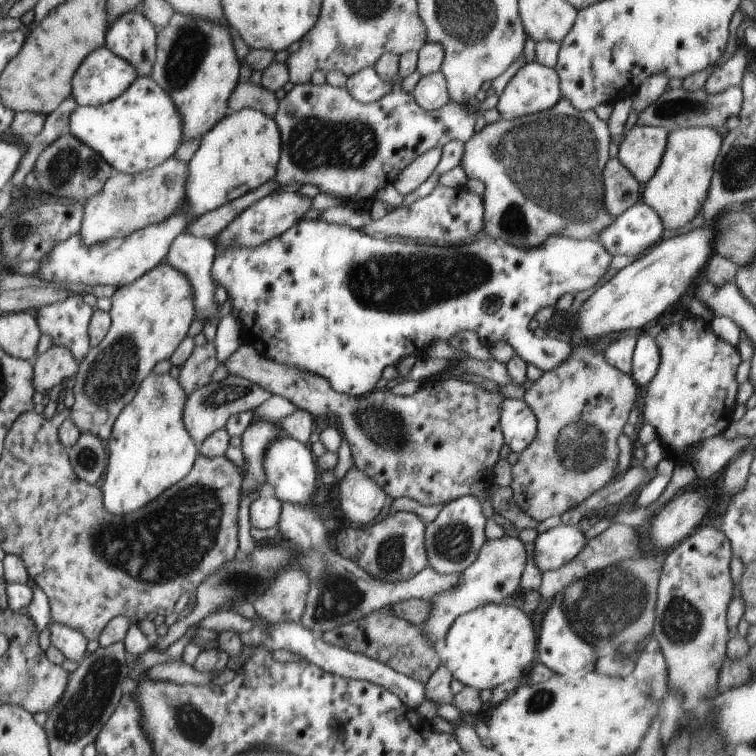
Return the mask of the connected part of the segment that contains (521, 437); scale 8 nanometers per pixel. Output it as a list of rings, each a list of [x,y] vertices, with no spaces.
[[[506,398],[500,408],[500,426],[505,443],[520,454],[534,440],[537,418],[524,400]]]

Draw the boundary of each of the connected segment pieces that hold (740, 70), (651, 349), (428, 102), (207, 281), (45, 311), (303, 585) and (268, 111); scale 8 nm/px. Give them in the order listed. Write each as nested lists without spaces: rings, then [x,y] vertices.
[[[741,44],[732,58],[728,58],[727,62],[713,70],[704,86],[708,94],[724,92],[732,86],[741,86],[744,70],[748,66],[748,50],[745,44]]]
[[[643,332],[638,333],[633,353],[630,375],[637,386],[642,388],[654,378],[660,364],[660,350],[658,350],[656,339],[646,336]]]
[[[441,71],[428,76],[422,76],[412,94],[414,100],[424,109],[432,112],[450,103],[447,90],[447,80]]]
[[[188,230],[177,236],[165,257],[168,264],[186,273],[193,282],[193,292],[197,293],[198,318],[207,322],[214,320],[220,310],[220,304],[214,298],[216,283],[212,278],[216,249],[214,242],[207,238],[198,238],[188,234]]]
[[[81,294],[42,306],[35,315],[40,332],[50,336],[54,345],[71,349],[78,359],[86,356],[91,348],[88,326],[93,312]]]
[[[302,567],[286,570],[254,601],[253,609],[270,624],[300,623],[311,584],[308,572]]]
[[[238,82],[229,98],[229,112],[238,112],[243,108],[259,110],[266,116],[273,117],[278,110],[279,100],[262,84]]]

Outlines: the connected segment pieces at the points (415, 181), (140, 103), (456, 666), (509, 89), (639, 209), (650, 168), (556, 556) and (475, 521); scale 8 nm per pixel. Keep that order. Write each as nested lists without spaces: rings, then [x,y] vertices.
[[[436,147],[434,151],[424,152],[420,154],[416,160],[412,160],[393,183],[394,188],[406,196],[413,192],[434,172],[434,168],[438,166],[440,160],[441,149]]]
[[[150,75],[138,76],[133,86],[122,96],[106,104],[78,105],[70,114],[68,131],[78,140],[84,141],[90,148],[101,153],[115,171],[138,174],[160,166],[173,157],[185,140],[185,118],[177,108],[173,98]]]
[[[509,600],[488,603],[461,614],[448,629],[445,639],[434,645],[440,665],[446,666],[454,680],[476,688],[493,690],[499,684],[520,680],[536,656],[536,634],[529,612]]]
[[[535,60],[526,63],[514,74],[498,97],[496,107],[504,120],[514,120],[551,109],[561,98],[560,80],[555,67],[544,66]]]
[[[642,200],[614,218],[614,222],[599,234],[599,242],[613,256],[640,256],[652,248],[664,232],[662,220]]]
[[[632,126],[619,143],[618,160],[644,186],[660,166],[666,150],[666,128]]]
[[[561,523],[538,533],[532,548],[534,564],[542,572],[558,570],[582,551],[585,545],[586,536],[580,526]]]
[[[468,494],[444,505],[436,519],[427,523],[425,530],[424,544],[428,554],[428,566],[434,568],[438,574],[446,576],[470,568],[487,541],[484,535],[486,521],[478,495]]]

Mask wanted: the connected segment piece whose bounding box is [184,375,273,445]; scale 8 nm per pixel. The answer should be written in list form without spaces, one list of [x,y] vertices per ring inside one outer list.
[[[228,375],[220,382],[209,382],[202,388],[196,388],[189,396],[189,402],[185,406],[185,424],[192,434],[193,439],[201,445],[209,438],[212,432],[225,428],[228,418],[238,412],[252,412],[261,406],[268,398],[272,398],[272,393],[261,386],[246,380]]]

